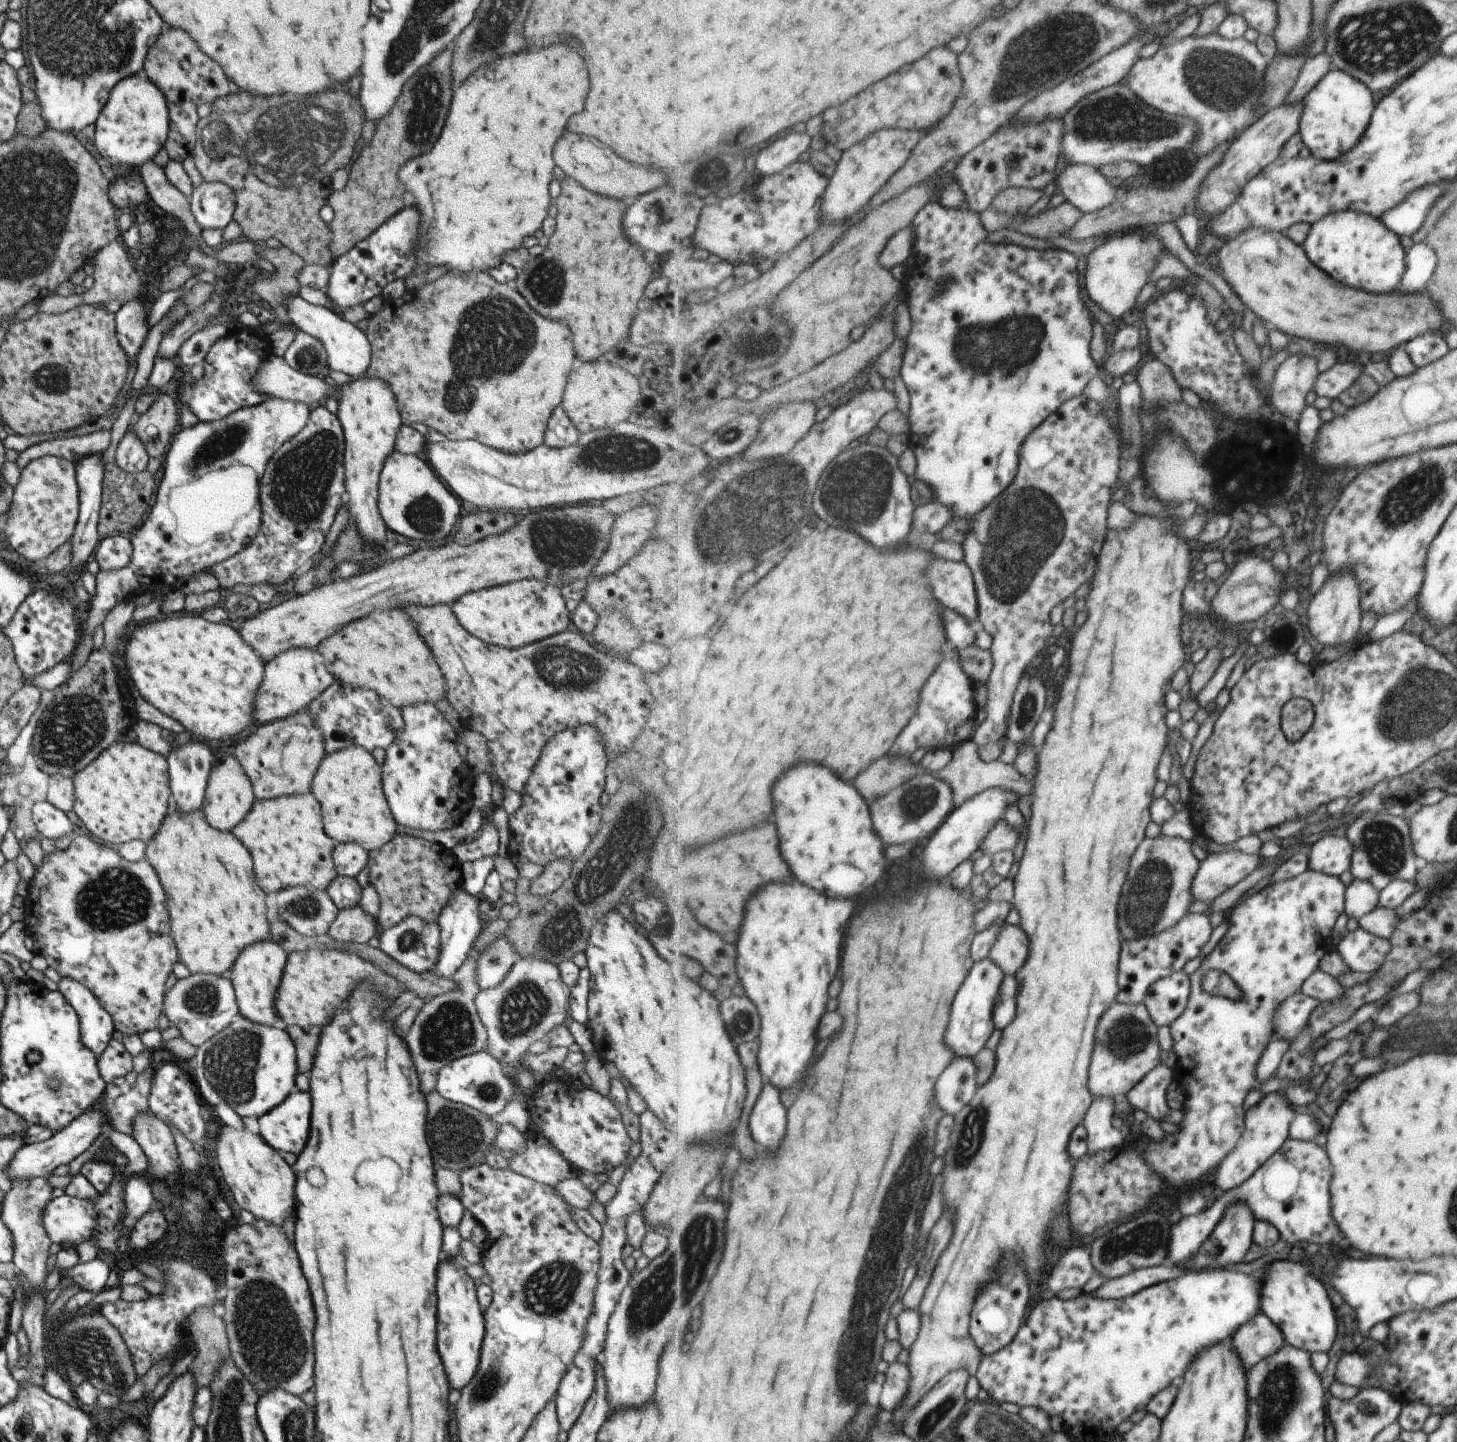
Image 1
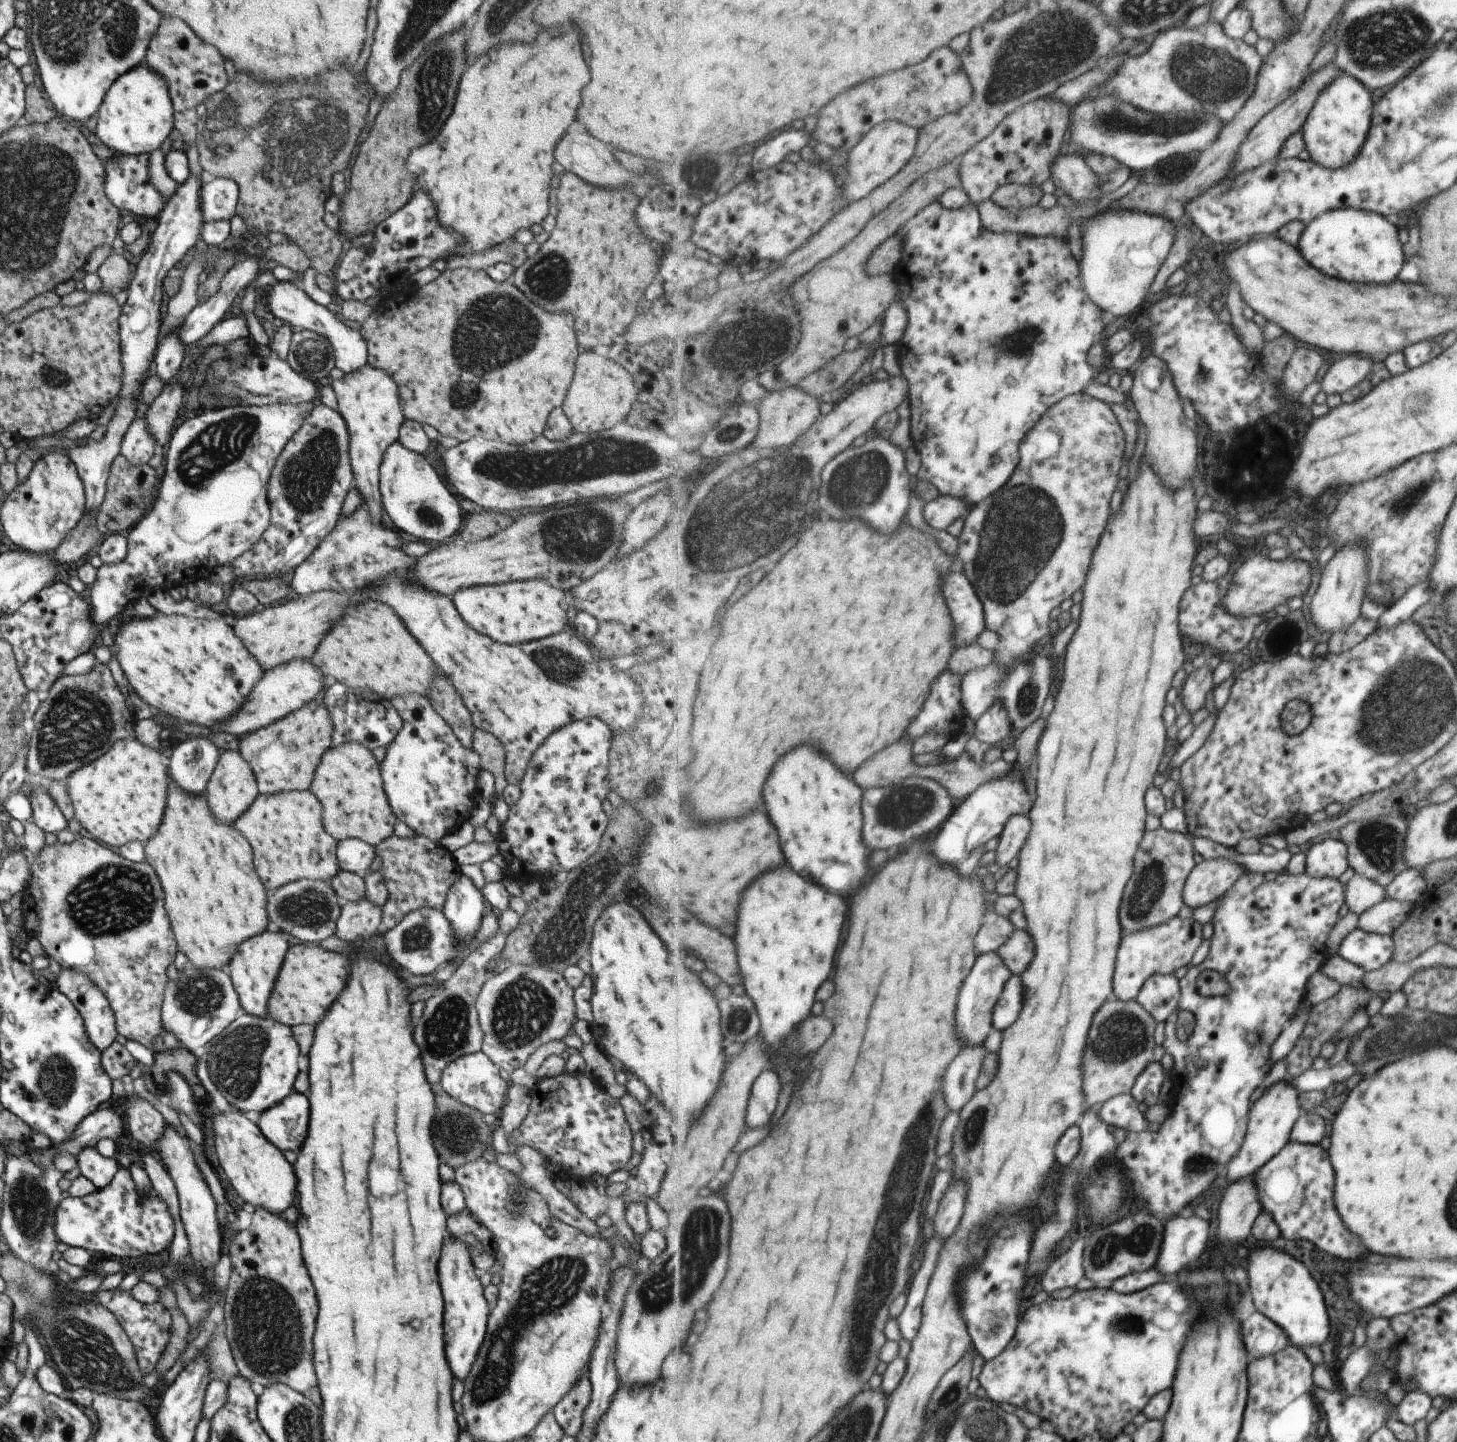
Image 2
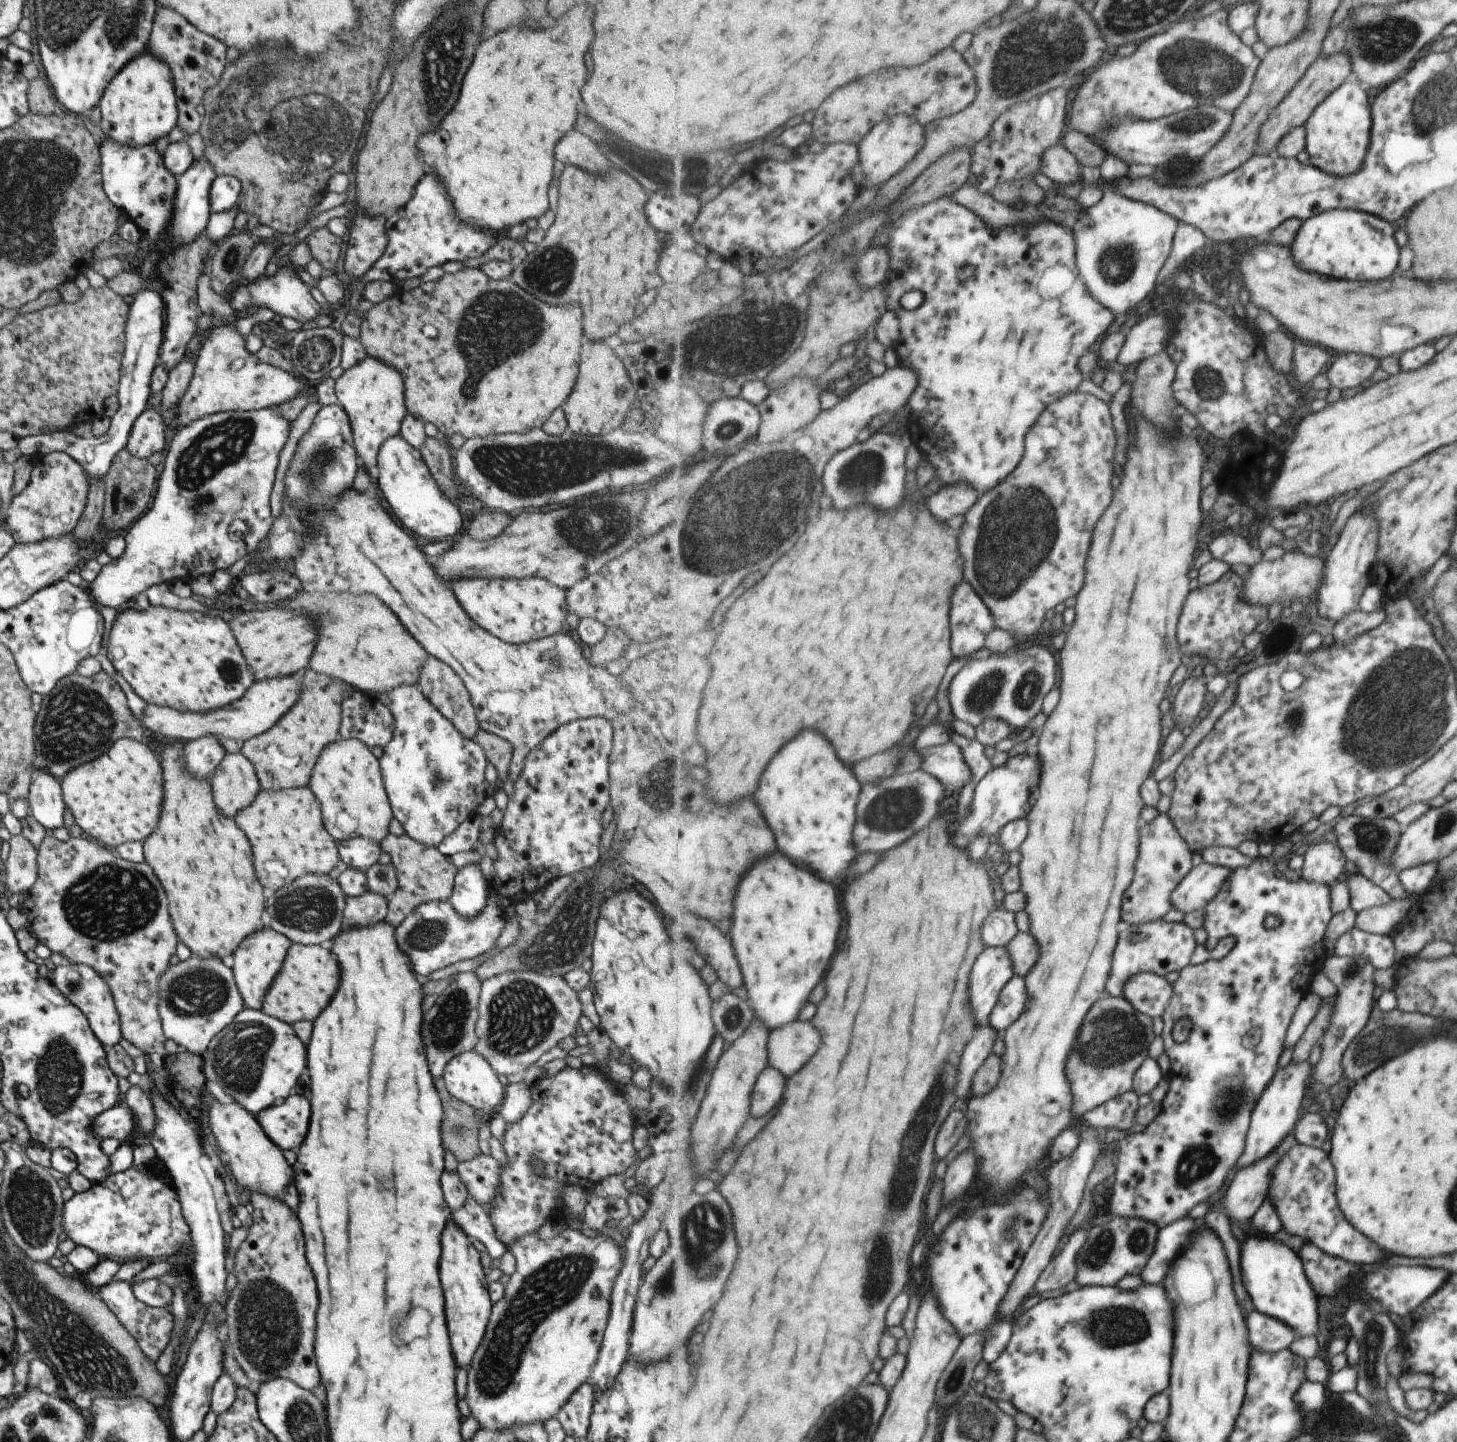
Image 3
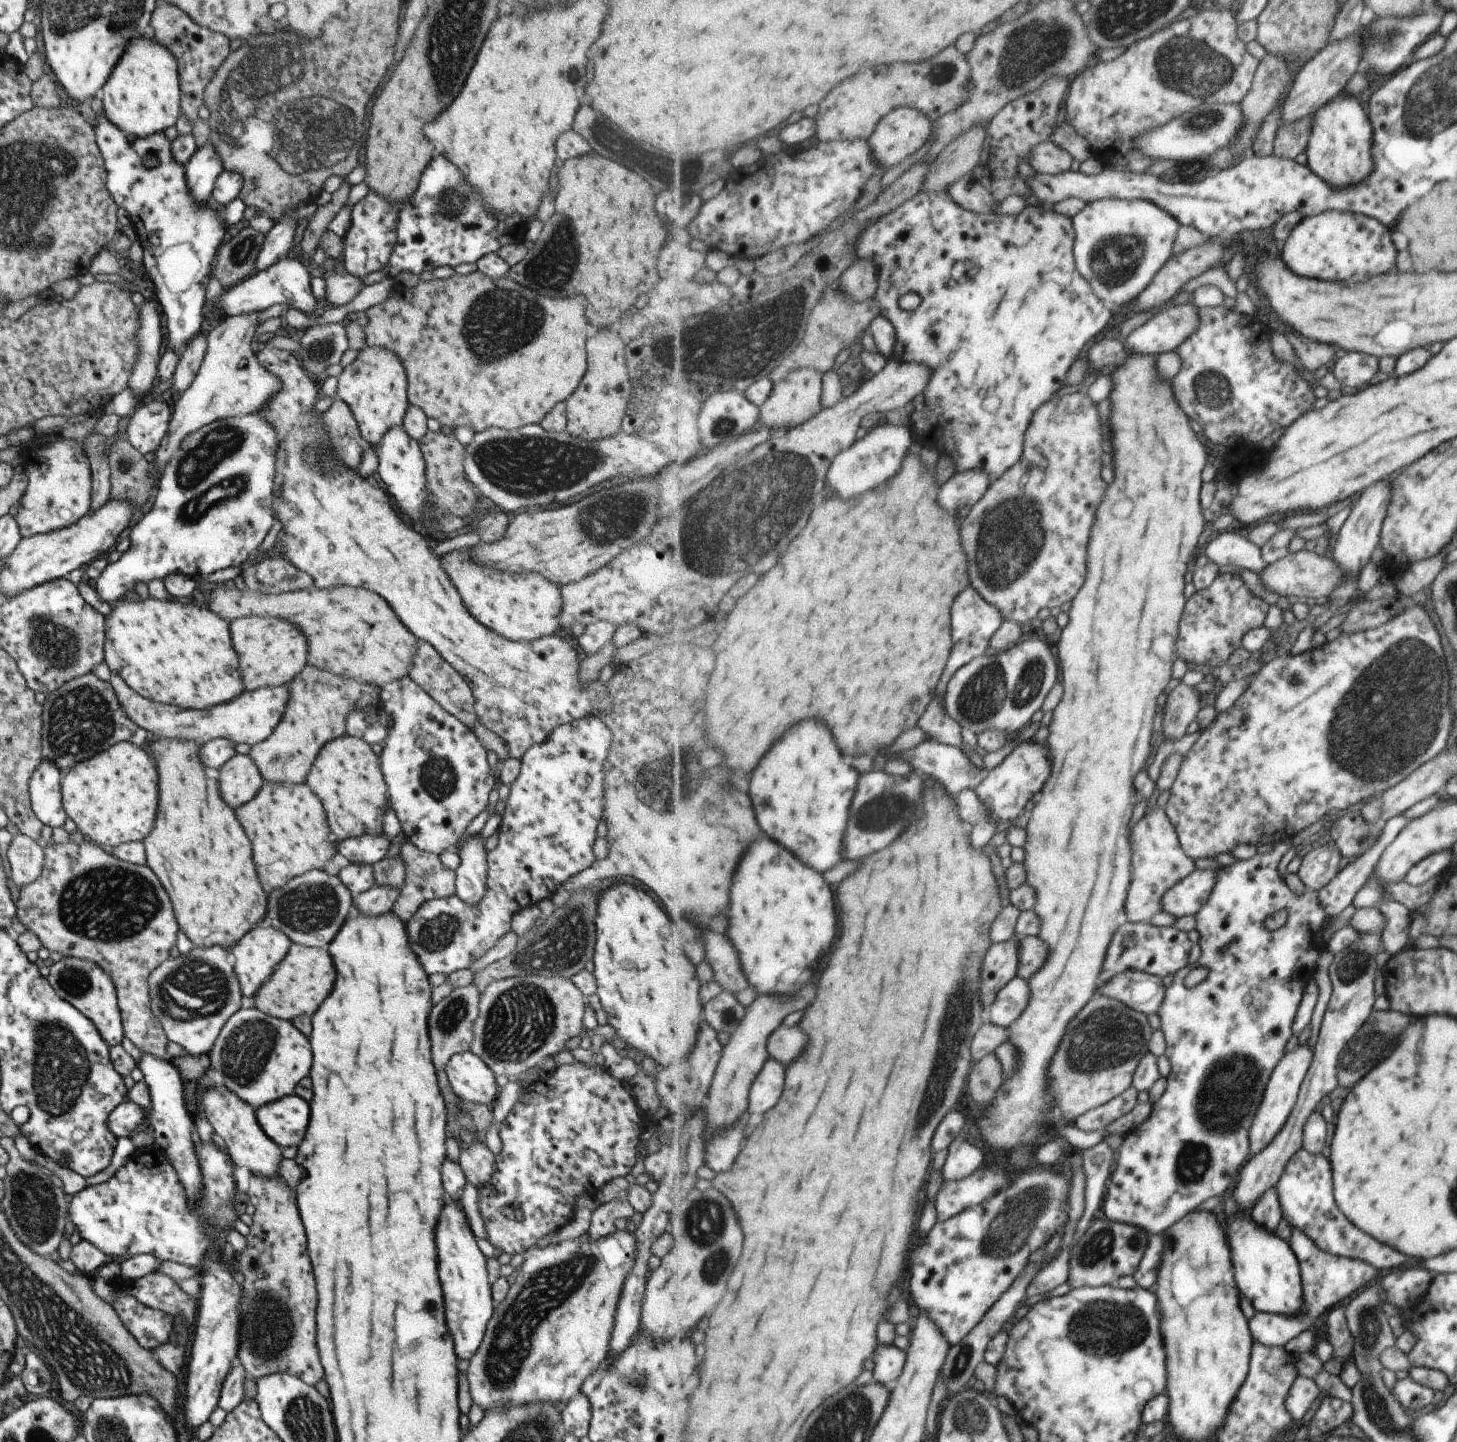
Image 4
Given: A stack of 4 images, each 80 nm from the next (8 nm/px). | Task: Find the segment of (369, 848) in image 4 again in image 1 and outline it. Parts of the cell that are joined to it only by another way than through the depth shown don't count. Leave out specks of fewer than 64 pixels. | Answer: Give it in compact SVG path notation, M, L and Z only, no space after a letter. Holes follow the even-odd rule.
M355 842L336 843L332 851L332 864L336 875L356 877L365 867L367 854L368 852Z

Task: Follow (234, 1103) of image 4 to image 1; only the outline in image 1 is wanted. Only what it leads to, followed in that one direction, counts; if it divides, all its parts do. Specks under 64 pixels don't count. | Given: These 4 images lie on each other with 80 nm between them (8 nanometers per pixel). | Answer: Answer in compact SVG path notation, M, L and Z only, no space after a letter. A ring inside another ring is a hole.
M221 1123L216 1145L217 1166L237 1206L251 1213L255 1220L269 1222L281 1229L287 1214L291 1214L295 1204L295 1176L290 1166L279 1156L277 1150L246 1128L235 1130Z

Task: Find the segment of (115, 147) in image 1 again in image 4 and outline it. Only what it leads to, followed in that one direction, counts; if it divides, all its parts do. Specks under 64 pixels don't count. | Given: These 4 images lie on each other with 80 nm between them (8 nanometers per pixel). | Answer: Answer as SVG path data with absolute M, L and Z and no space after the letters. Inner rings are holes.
M147 34L124 46L123 54L100 88L102 110L126 136L143 138L159 133L174 125L180 114L179 83L175 57Z

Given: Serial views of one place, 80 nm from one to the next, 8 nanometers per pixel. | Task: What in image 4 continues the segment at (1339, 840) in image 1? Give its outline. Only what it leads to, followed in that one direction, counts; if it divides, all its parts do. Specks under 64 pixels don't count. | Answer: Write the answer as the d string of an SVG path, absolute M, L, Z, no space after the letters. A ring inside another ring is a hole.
M1323 845L1315 847L1302 858L1298 875L1308 890L1321 890L1337 876L1340 857L1337 847Z

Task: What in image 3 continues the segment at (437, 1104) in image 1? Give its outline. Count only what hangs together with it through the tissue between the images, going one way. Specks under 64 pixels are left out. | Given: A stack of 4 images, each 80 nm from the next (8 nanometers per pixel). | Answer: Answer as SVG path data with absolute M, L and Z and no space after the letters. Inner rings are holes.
M442 1075L434 1078L435 1088L443 1106L441 1120L441 1144L445 1150L453 1153L460 1163L479 1154L477 1146L478 1122L474 1116L474 1108L457 1100L445 1088Z

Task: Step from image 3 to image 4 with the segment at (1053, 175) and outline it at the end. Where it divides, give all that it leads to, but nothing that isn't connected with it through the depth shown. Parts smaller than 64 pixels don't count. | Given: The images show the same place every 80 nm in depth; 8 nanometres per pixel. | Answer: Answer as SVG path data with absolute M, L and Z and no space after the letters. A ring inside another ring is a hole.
M1051 140L1035 145L1026 159L1031 168L1041 175L1054 175L1071 170L1074 158Z

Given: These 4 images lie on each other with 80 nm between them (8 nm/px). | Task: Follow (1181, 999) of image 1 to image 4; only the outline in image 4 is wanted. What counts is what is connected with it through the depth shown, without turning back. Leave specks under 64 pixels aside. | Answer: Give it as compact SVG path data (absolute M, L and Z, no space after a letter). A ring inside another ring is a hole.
M1126 970L1116 974L1097 994L1117 999L1147 1014L1158 1014L1166 997L1169 981L1145 971Z

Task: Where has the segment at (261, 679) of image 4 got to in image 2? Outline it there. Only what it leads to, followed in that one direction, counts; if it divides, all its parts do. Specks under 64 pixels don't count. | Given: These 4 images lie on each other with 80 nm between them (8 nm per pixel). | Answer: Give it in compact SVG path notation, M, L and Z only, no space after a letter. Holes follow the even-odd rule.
M317 591L307 597L299 597L278 606L268 605L259 612L237 617L230 622L230 626L233 634L244 644L245 650L249 651L263 674L293 659L313 660L316 646L332 624L344 614L343 608L349 604L357 604L361 598L365 598L365 594Z

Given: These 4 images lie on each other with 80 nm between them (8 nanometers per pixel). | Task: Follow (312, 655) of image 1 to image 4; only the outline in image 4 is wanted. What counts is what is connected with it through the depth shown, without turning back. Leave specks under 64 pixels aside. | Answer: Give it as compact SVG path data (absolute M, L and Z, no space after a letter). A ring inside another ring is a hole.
M112 671L110 672L109 683L127 718L130 718L135 725L145 732L149 732L148 734L155 734L155 736L166 739L194 740L201 743L210 739L224 738L234 743L242 742L253 746L259 741L265 740L282 717L288 697L287 685L261 687L249 692L245 691L222 705L215 705L205 710L187 710L143 698L140 694L134 693L121 680L121 677Z

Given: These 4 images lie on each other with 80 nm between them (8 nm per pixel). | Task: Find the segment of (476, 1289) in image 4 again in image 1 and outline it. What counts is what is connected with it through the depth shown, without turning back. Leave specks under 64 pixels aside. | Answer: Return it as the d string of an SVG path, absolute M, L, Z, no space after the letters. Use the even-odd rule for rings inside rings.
M443 1260L437 1266L437 1352L441 1356L451 1388L461 1390L473 1378L479 1363L479 1350L484 1336L484 1322L473 1280L453 1260Z

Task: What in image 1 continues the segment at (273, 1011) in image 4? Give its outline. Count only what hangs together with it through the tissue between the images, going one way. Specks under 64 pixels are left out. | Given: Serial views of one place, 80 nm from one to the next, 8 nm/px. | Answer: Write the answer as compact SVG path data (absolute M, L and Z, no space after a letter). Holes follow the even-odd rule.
M309 949L291 952L286 958L283 976L273 1002L275 1012L285 1027L323 1026L325 1022L329 1022L333 1010L337 1010L337 1006L343 1006L353 986L361 980L369 980L371 984L381 986L385 990L385 996L389 998L397 998L397 994L401 992L399 988L403 988L403 984L385 974L385 970L381 970L379 966L373 966L371 962L345 950Z

